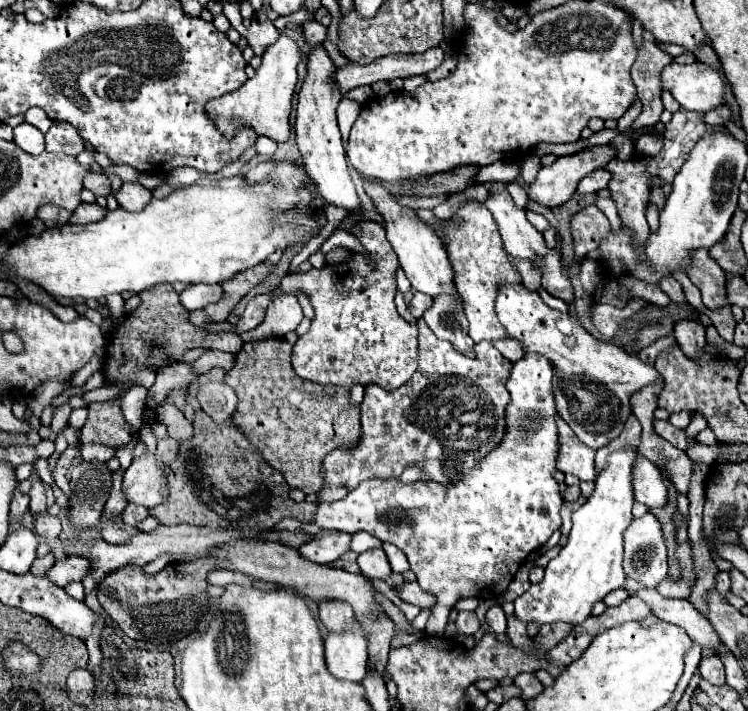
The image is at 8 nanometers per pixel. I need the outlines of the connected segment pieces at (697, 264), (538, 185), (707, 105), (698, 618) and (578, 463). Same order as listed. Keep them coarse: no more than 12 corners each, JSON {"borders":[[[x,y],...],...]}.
{"borders":[[[706,249],[688,277],[708,309],[726,307],[726,273]],[[610,145],[558,157],[528,187],[532,203],[564,205],[590,171],[614,157]],[[670,63],[660,79],[688,111],[726,103],[726,81],[706,63]],[[654,589],[638,595],[656,617],[680,625],[696,645],[724,645],[702,613],[684,599],[664,599]],[[558,417],[558,469],[580,481],[596,479],[596,451]]]}

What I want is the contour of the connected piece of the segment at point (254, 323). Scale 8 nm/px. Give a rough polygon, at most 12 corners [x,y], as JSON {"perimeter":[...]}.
{"perimeter":[[256,295],[248,305],[234,331],[238,335],[262,323],[262,311],[268,295]]}

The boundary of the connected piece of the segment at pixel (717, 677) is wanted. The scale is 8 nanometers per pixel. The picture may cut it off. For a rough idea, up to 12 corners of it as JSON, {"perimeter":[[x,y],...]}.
{"perimeter":[[714,654],[699,664],[701,676],[713,685],[725,683],[725,669]]}

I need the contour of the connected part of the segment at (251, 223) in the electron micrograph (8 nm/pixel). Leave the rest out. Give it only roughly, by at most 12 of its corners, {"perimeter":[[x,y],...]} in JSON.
{"perimeter":[[202,177],[46,229],[4,263],[52,297],[222,283],[310,225]]}

